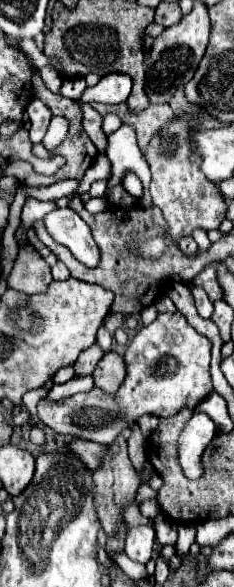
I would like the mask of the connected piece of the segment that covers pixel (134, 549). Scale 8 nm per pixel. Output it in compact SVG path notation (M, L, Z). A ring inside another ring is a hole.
M131 526L125 538L125 554L141 564L147 564L153 558L155 530L151 526Z

